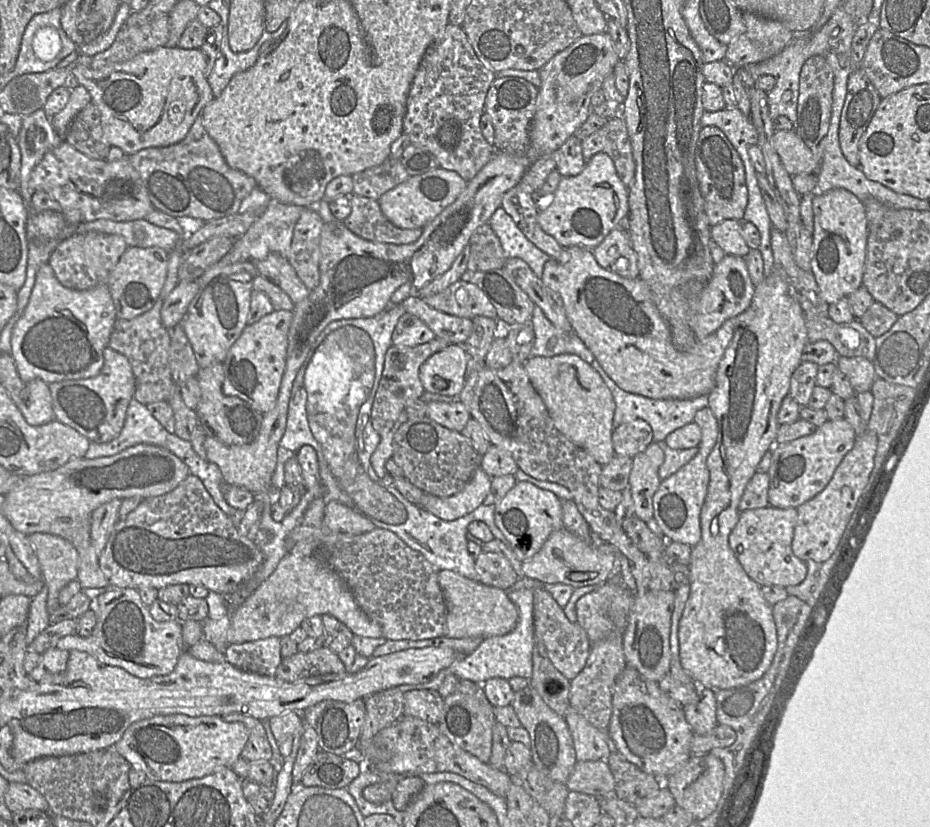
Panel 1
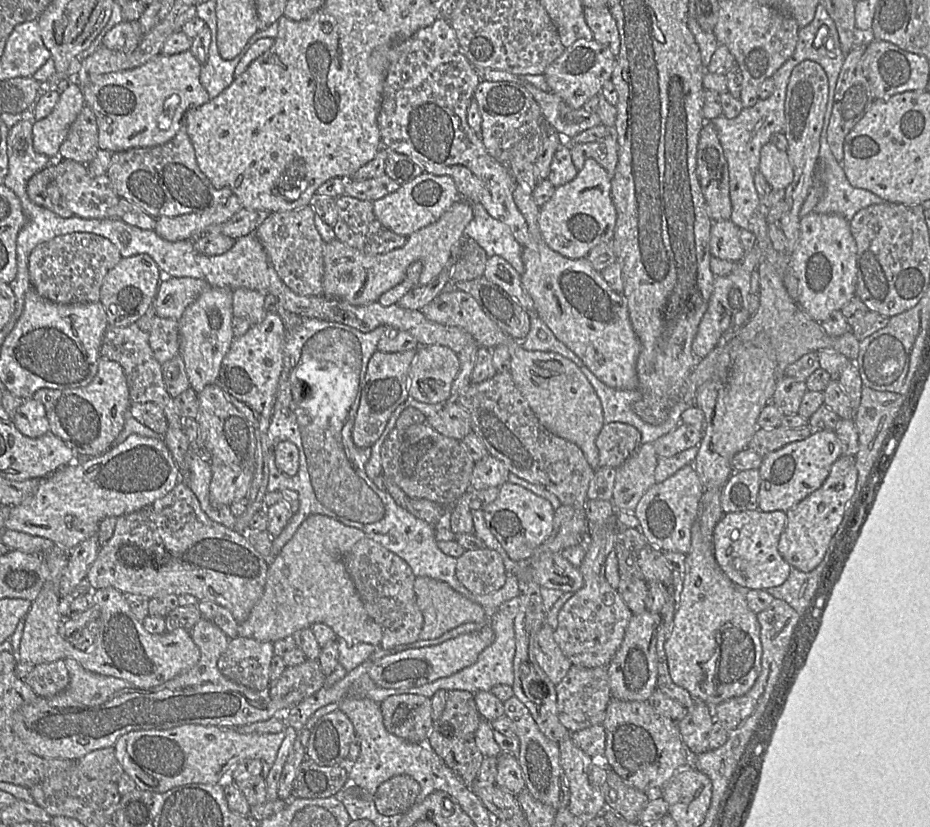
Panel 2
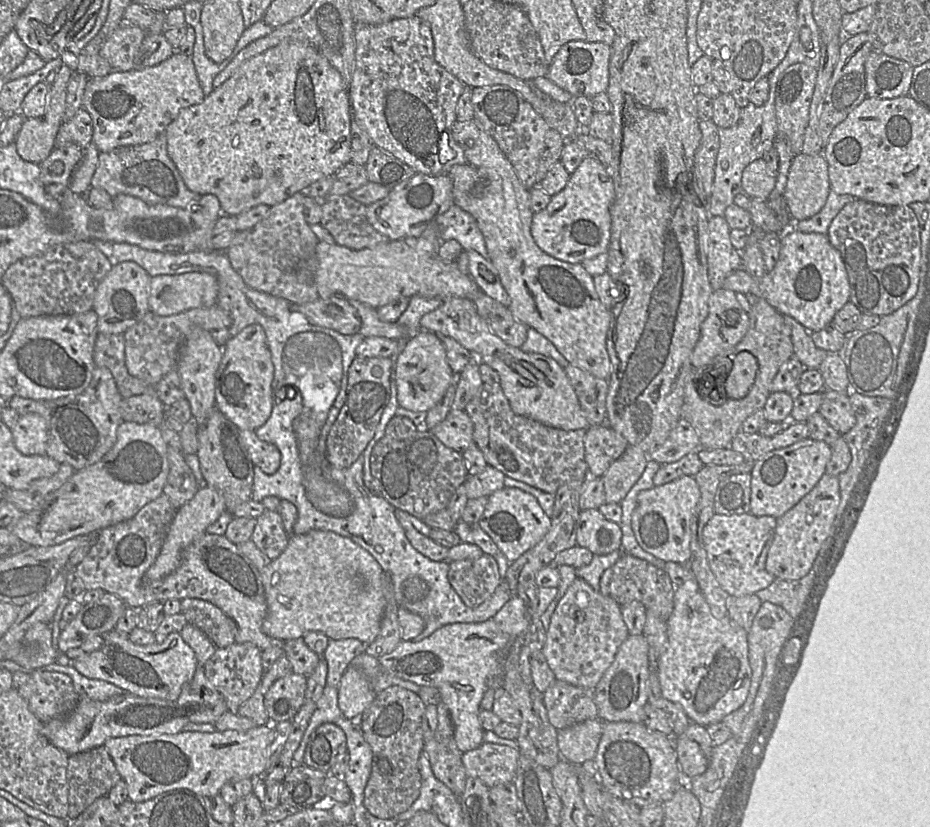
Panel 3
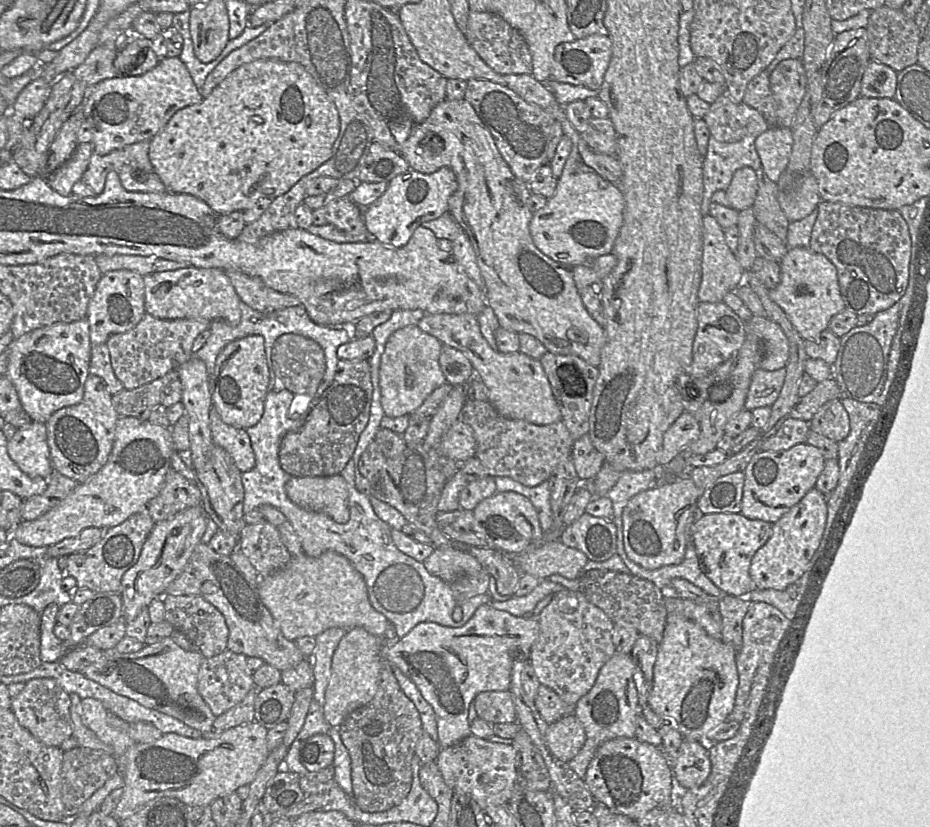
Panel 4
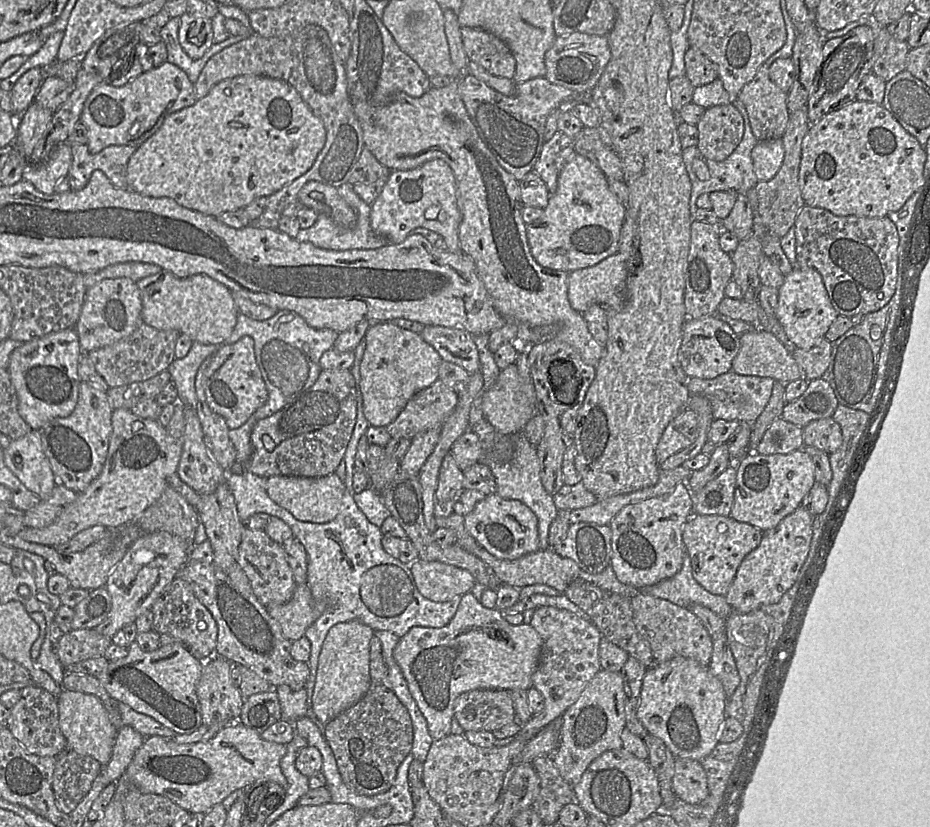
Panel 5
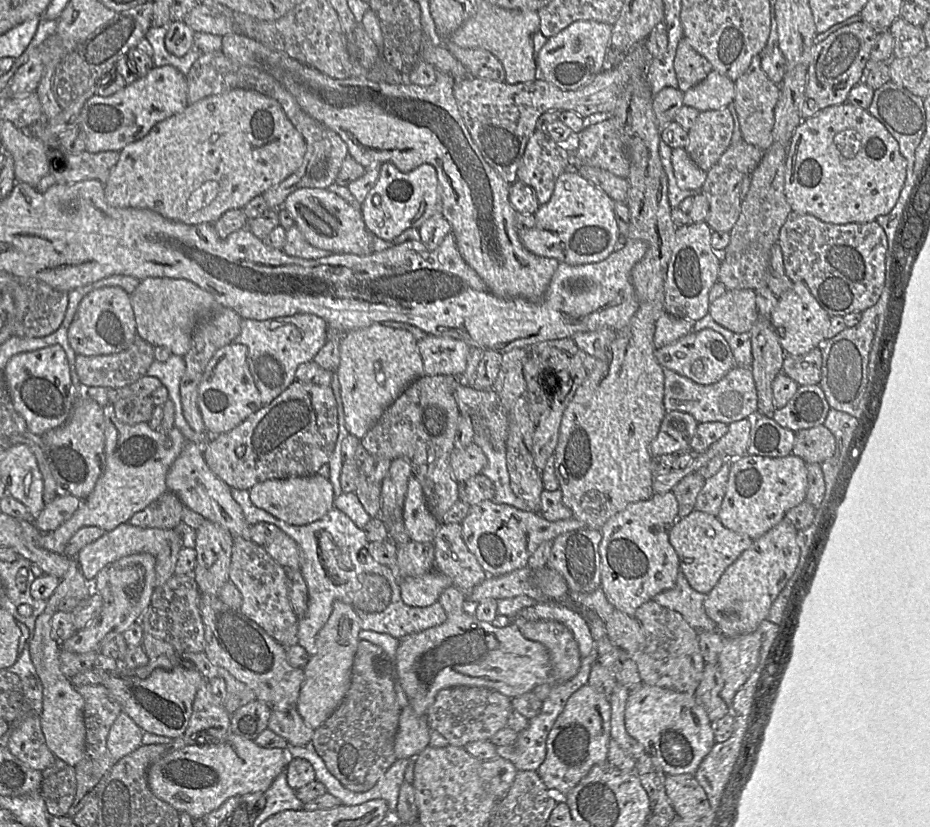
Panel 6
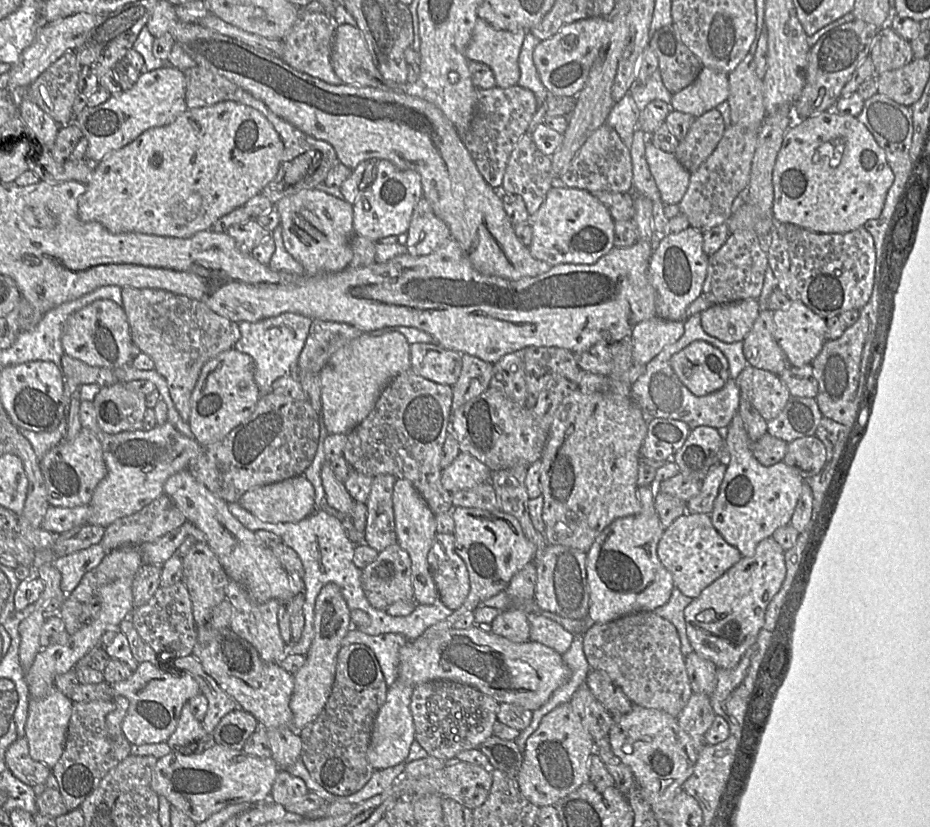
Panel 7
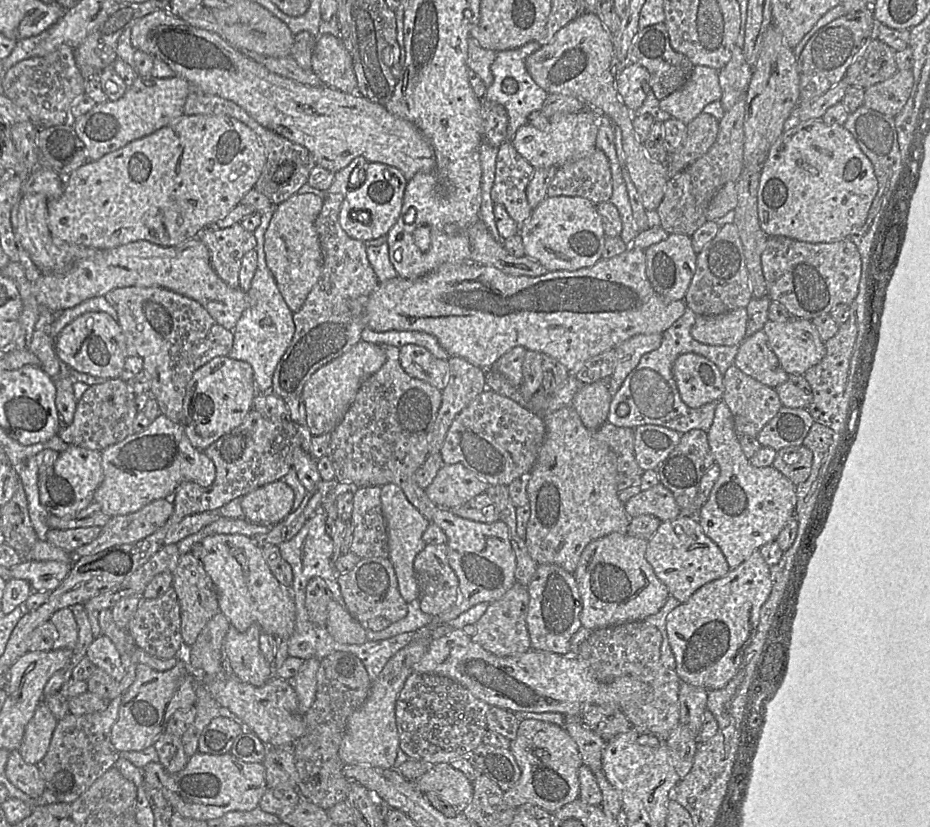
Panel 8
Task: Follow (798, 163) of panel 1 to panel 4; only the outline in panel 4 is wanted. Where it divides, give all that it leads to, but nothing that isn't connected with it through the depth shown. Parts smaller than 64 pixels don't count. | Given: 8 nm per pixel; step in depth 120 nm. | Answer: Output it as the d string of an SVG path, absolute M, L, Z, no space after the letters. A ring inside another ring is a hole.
M743 167L735 172L729 187L725 190L729 206L742 211L753 207L757 194L757 174L750 167Z

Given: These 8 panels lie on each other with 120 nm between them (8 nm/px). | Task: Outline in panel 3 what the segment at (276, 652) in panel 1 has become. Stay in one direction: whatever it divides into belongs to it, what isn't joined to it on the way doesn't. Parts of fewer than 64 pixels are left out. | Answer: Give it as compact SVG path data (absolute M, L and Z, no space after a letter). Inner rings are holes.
M232 643L225 648L217 648L206 661L204 669L209 683L223 695L228 711L235 713L236 709L256 690L264 669L261 662L262 651L252 643Z

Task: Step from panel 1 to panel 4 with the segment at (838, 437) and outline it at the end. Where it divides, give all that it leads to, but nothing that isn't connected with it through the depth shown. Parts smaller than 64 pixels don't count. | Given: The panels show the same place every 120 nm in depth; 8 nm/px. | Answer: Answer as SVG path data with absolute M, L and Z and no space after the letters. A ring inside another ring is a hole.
M806 442L786 450L757 452L743 471L745 480L740 513L749 519L777 522L815 486L825 462L821 451Z

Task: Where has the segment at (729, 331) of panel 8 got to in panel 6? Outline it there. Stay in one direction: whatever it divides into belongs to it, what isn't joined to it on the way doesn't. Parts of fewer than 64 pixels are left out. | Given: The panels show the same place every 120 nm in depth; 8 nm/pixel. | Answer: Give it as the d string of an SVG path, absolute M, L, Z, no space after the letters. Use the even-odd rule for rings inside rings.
M747 288L727 290L710 303L709 315L732 332L749 332L759 316L756 291Z

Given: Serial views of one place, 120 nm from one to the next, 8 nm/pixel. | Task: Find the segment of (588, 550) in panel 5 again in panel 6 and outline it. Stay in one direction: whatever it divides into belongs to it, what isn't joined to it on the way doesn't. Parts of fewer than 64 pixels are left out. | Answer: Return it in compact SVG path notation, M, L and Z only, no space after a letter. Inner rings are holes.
M581 529L565 532L555 539L546 566L559 572L566 580L570 593L588 593L600 587L601 558L599 545L602 540L601 529Z

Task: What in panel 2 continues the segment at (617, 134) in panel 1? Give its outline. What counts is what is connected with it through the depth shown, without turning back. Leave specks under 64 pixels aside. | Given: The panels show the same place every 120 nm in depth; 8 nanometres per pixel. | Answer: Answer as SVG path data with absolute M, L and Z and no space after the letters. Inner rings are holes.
M610 134L600 141L571 144L571 158L577 170L581 170L588 158L595 159L612 179L617 165L617 135Z

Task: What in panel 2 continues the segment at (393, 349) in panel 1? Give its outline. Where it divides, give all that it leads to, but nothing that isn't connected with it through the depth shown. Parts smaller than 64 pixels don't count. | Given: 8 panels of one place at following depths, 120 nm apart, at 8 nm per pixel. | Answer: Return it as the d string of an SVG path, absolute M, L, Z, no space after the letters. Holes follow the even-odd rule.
M417 349L400 353L377 351L370 358L352 429L352 440L356 447L372 447L382 435L395 409L410 399L408 392L409 370L416 353Z

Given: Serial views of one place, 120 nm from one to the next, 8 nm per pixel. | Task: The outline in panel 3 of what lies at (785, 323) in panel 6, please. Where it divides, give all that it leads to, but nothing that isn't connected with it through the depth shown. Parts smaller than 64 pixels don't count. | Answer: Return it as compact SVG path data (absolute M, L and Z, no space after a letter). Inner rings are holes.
M787 226L782 235L782 249L775 268L762 277L751 275L745 268L731 272L724 280L724 289L753 294L768 301L783 315L789 315L803 325L809 332L823 329L843 308L850 298L850 284L847 270L840 252L833 247L826 234L800 232L794 226Z

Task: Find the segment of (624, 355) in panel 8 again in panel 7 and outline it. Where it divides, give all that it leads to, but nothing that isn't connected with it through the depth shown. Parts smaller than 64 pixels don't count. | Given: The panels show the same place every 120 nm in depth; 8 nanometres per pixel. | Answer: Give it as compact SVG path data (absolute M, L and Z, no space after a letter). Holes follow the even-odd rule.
M654 316L638 323L629 337L633 366L645 366L665 346L676 342L683 333L683 320L666 320Z

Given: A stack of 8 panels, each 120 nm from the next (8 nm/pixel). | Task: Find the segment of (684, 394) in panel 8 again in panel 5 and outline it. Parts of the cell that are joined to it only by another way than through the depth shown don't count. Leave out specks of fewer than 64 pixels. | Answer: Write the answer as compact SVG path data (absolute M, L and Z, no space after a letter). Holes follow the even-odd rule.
M716 315L700 319L687 318L678 350L678 360L683 371L689 377L700 379L713 379L730 371L732 361L740 349L740 337L726 321Z

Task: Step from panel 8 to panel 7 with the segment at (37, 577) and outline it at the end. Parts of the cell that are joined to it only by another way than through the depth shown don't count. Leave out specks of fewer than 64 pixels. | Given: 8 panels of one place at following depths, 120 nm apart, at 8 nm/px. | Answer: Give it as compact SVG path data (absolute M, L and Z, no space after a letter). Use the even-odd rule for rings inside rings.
M100 543L63 557L56 557L53 565L61 573L61 589L69 595L88 571L99 565L107 552Z

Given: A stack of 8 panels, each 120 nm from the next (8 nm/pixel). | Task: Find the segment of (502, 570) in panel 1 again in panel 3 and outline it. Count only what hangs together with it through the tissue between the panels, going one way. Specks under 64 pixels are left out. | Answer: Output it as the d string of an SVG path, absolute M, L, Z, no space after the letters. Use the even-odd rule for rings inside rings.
M486 553L474 559L450 562L448 580L468 607L488 599L502 581L496 559Z

